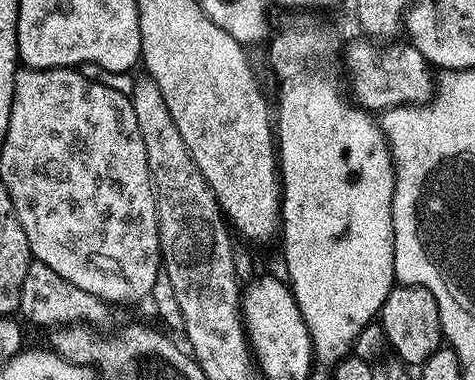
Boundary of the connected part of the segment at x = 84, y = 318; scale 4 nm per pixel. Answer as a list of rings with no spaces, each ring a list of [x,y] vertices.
[[[38,262],[29,266],[25,274],[25,286],[21,286],[18,311],[18,315],[28,325],[40,324],[43,328],[51,329],[56,326],[90,326],[96,330],[107,330],[110,329],[107,327],[111,324],[111,312],[112,305],[106,300],[80,290],[78,286],[73,286],[73,282],[65,282],[65,278],[49,270],[49,266]]]

